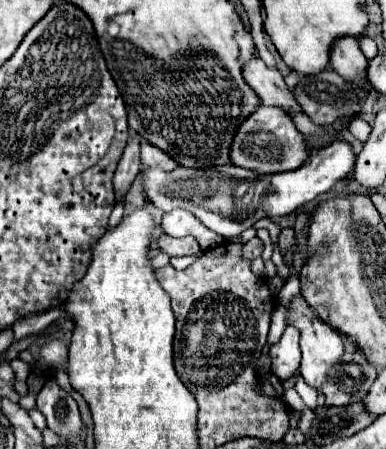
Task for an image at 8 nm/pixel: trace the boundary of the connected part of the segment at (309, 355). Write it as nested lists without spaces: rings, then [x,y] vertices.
[[[294,296],[294,300],[292,300],[292,306],[290,306],[290,326],[296,326],[302,332],[302,336],[300,336],[300,350],[302,350],[300,374],[306,380],[308,386],[320,390],[324,386],[324,382],[328,380],[328,370],[344,354],[344,342],[328,324],[320,322],[318,316],[312,314],[312,308],[302,300],[302,296]]]

